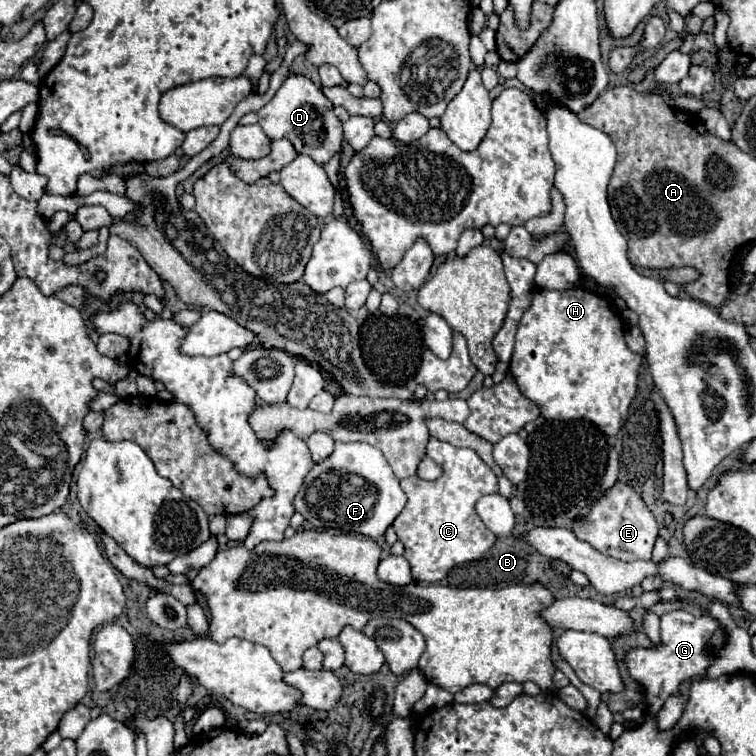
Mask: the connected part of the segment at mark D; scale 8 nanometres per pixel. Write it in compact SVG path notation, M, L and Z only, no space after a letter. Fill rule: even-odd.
M289 75L275 97L257 113L259 125L269 139L287 139L297 153L309 155L315 163L325 165L335 153L341 151L343 127L333 113L331 101L321 89L305 75Z

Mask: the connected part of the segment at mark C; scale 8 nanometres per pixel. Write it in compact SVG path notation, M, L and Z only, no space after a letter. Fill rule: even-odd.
M429 439L427 455L443 467L443 475L437 481L423 481L419 477L401 479L401 489L409 501L393 521L393 527L397 537L405 543L403 557L411 563L413 581L439 583L449 569L483 557L495 543L497 535L477 517L475 503L479 497L497 491L497 477L471 449Z

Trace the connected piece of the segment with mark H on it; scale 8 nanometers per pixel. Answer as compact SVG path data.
M537 291L531 305L525 309L515 335L515 349L509 363L509 373L515 377L519 391L533 401L543 419L571 421L585 419L599 427L607 439L613 439L623 419L627 417L629 405L637 393L641 355L633 353L625 343L625 325L621 317L611 309L609 301L585 291Z

